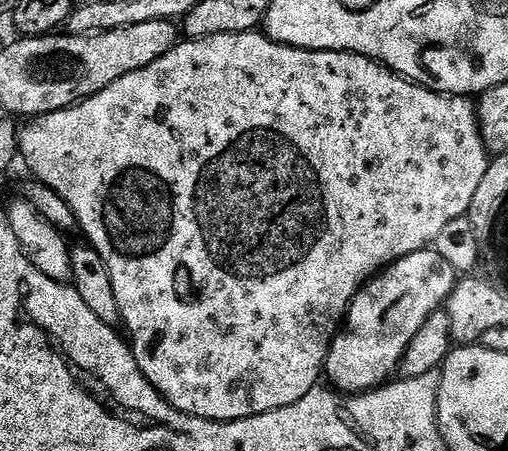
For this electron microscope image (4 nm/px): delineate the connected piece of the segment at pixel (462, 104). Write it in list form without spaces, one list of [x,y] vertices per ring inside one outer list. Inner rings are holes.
[[[263,31],[240,32],[238,34],[214,34],[205,40],[189,40],[177,43],[158,62],[150,62],[142,70],[134,70],[134,74],[126,74],[126,78],[118,78],[106,90],[94,94],[88,100],[70,108],[63,108],[57,112],[47,112],[44,116],[37,116],[20,132],[19,155],[22,164],[33,172],[35,179],[46,185],[58,198],[70,206],[74,214],[79,231],[84,231],[83,239],[95,250],[106,262],[110,270],[110,282],[114,282],[114,298],[118,298],[118,310],[120,311],[120,324],[128,327],[127,335],[130,337],[130,347],[134,358],[138,362],[138,370],[182,414],[197,416],[203,420],[241,420],[258,414],[266,414],[278,410],[282,406],[294,406],[298,398],[306,398],[310,390],[321,383],[324,363],[328,360],[328,351],[336,338],[336,333],[342,327],[342,317],[347,313],[352,300],[360,289],[388,265],[407,260],[410,254],[421,252],[423,248],[435,245],[438,234],[454,218],[462,218],[468,215],[470,202],[474,202],[474,193],[478,190],[478,182],[482,182],[482,174],[486,174],[490,163],[490,153],[480,136],[480,120],[476,116],[476,104],[466,96],[450,96],[443,92],[434,92],[431,88],[423,88],[420,84],[414,84],[405,80],[403,76],[385,68],[383,64],[371,60],[368,56],[360,56],[357,52],[314,52],[307,48],[291,48],[288,44],[277,44],[275,40],[269,40]]]

